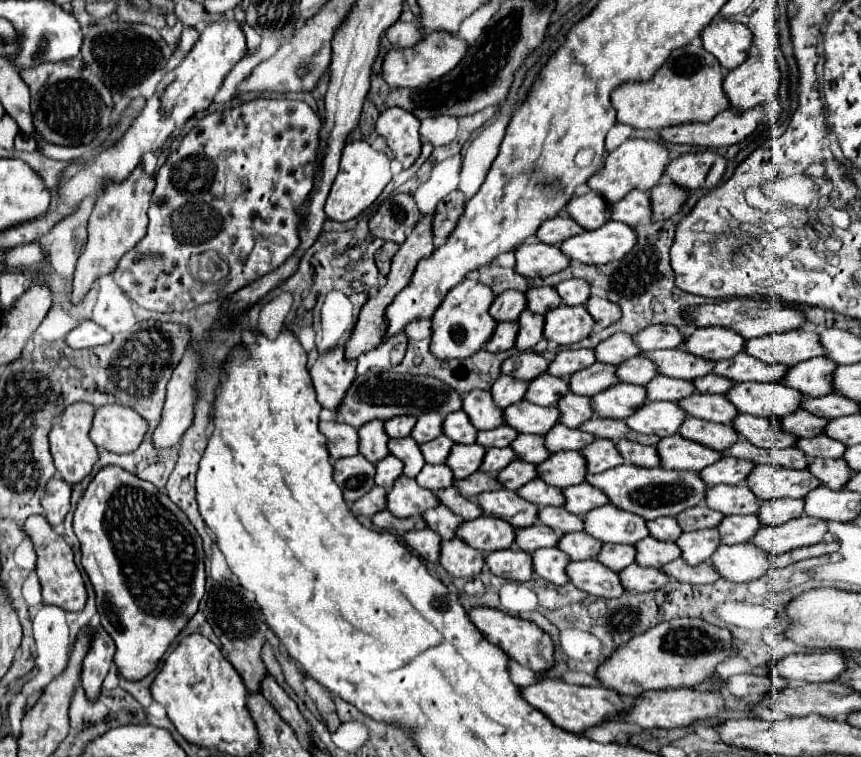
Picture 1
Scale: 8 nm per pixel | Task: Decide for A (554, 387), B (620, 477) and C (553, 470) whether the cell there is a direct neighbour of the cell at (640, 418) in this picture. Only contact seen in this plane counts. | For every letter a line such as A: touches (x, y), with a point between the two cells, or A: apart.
A: apart
B: apart
C: apart

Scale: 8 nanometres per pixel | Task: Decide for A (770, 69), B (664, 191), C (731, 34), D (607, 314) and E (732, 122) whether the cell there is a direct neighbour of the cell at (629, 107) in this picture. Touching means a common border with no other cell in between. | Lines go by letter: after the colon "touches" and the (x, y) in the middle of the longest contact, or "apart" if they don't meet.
A: touches (725, 91)
B: apart
C: touches (715, 57)
D: apart
E: touches (699, 121)

